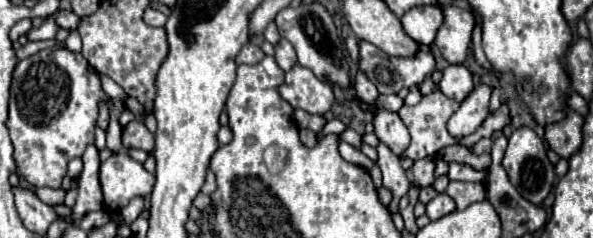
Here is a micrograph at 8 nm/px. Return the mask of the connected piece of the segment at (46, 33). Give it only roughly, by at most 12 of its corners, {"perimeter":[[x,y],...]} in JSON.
{"perimeter":[[47,18],[39,28],[27,32],[29,40],[51,40],[57,22]]}

